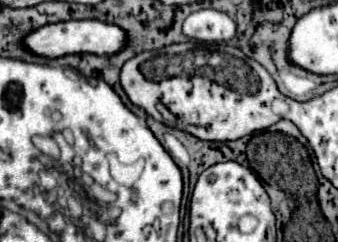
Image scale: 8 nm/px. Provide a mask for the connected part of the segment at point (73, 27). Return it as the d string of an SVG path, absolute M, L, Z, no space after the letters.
M72 20L72 22L56 22L52 26L42 26L24 38L24 46L32 50L32 54L40 54L42 58L60 58L66 54L98 54L112 56L126 46L126 34L118 26L96 22L96 20Z

